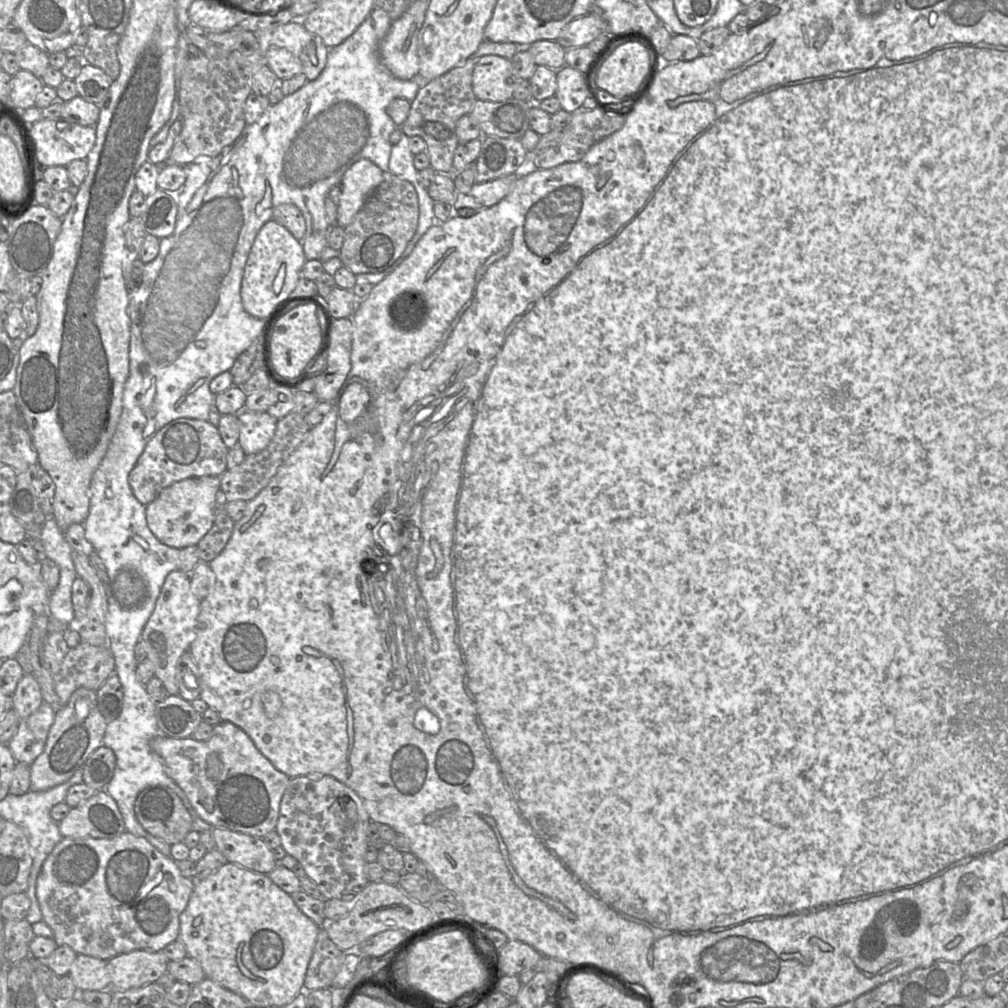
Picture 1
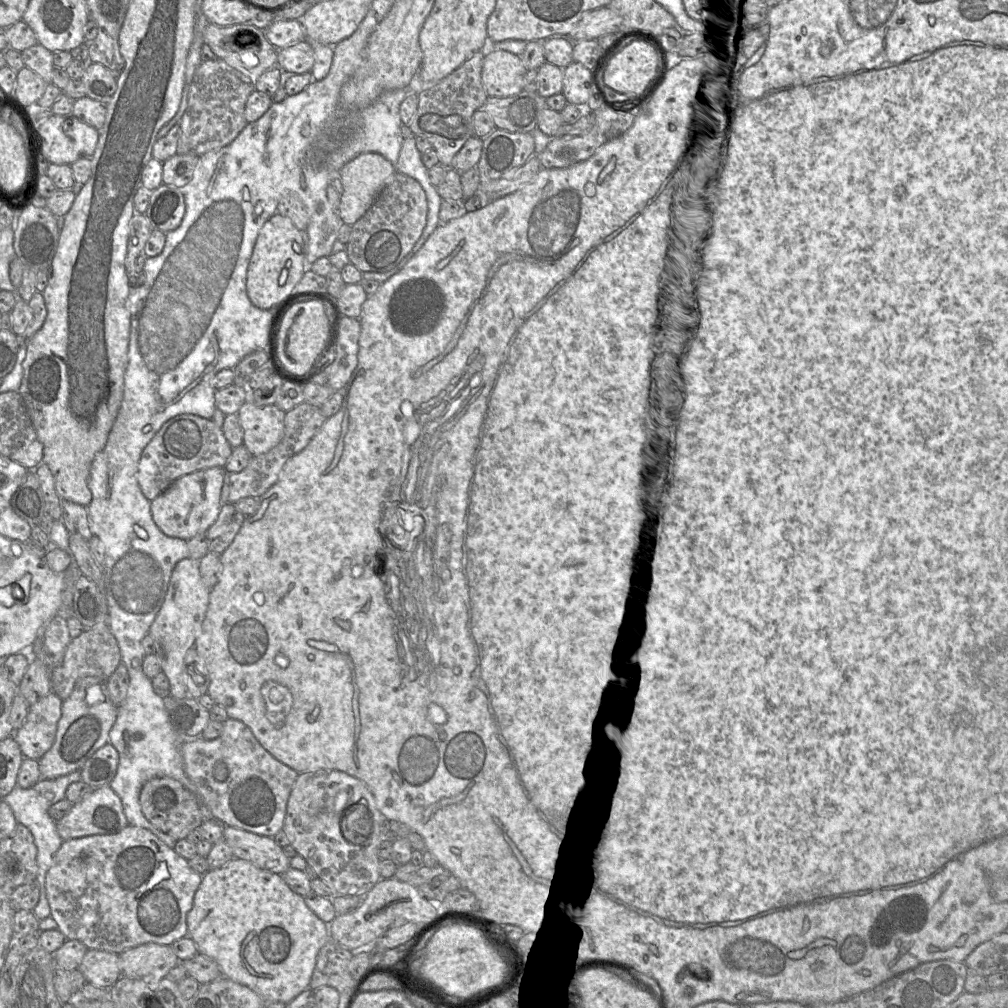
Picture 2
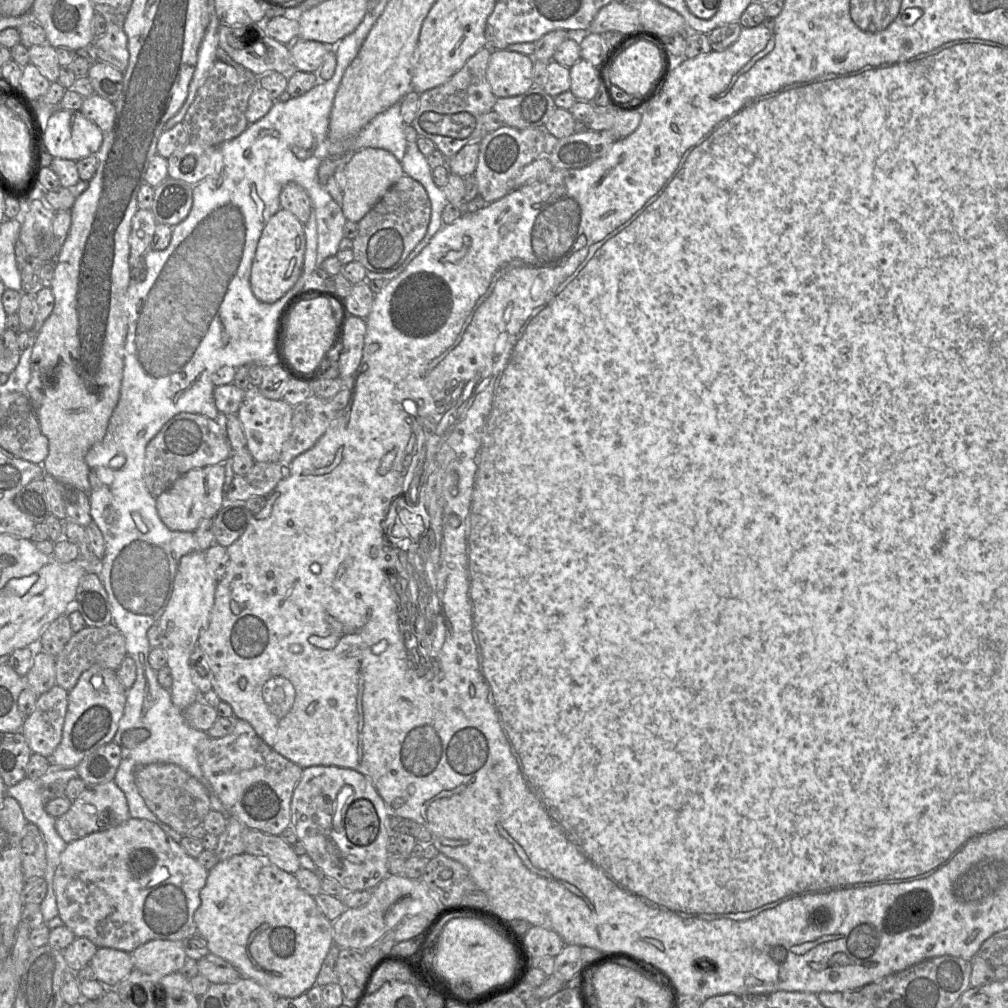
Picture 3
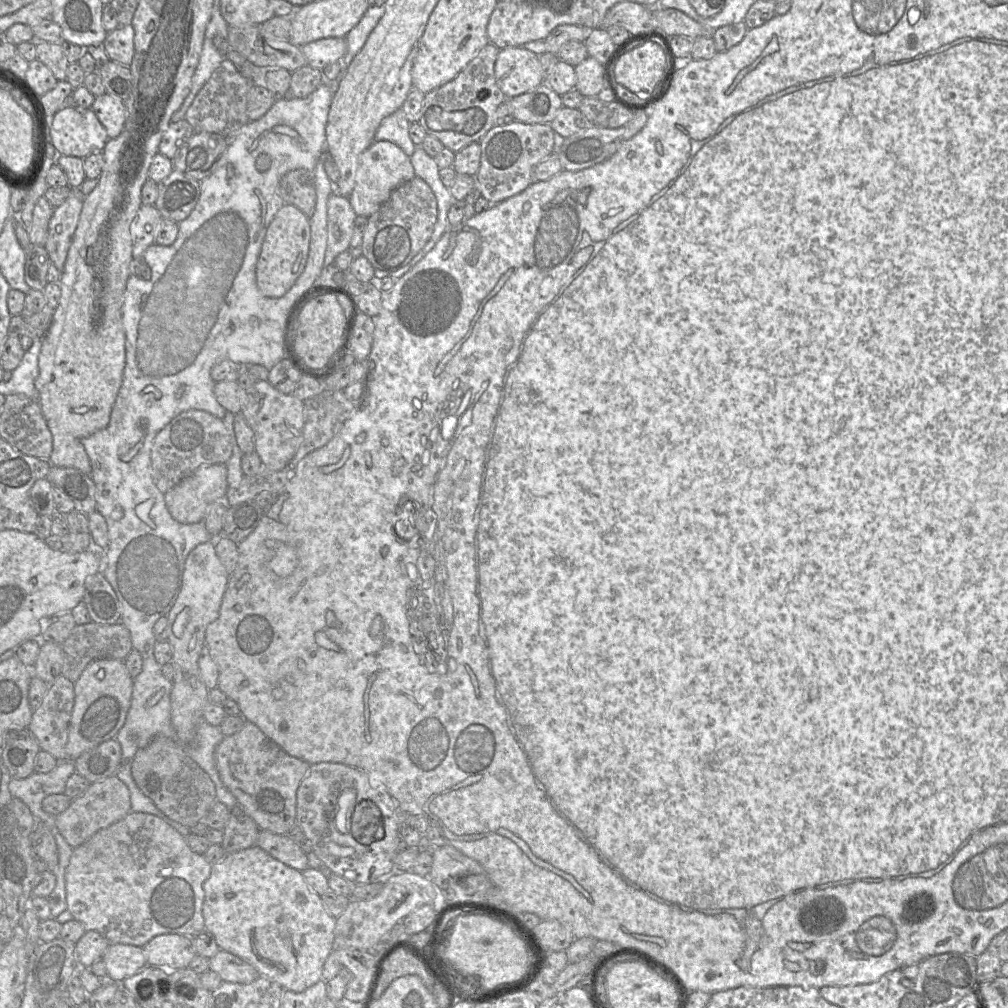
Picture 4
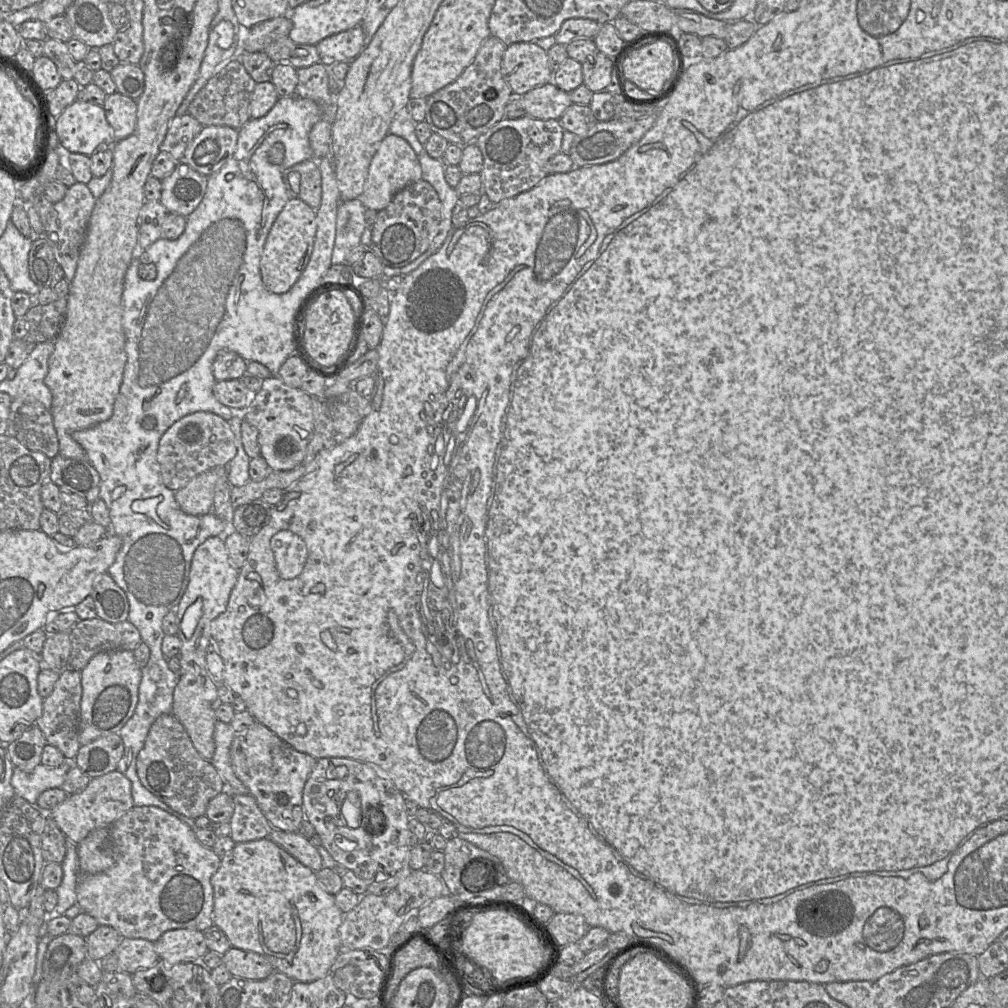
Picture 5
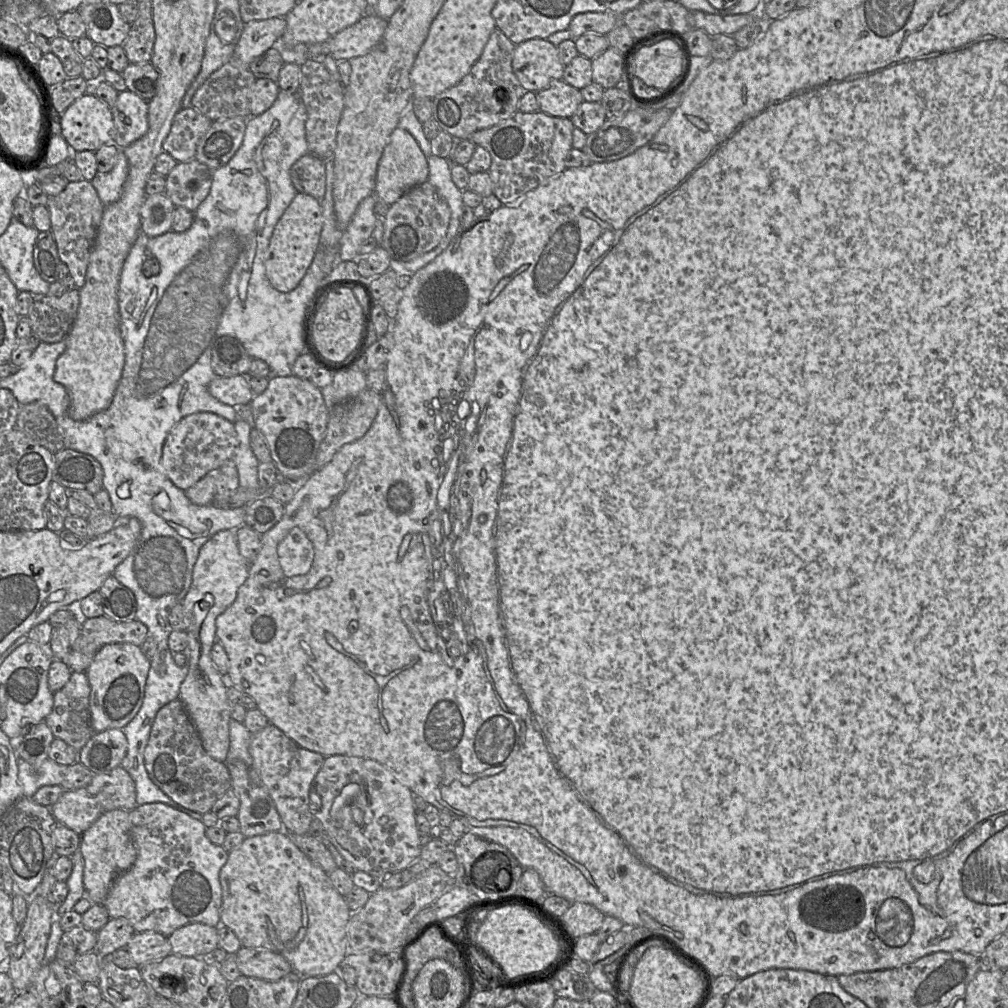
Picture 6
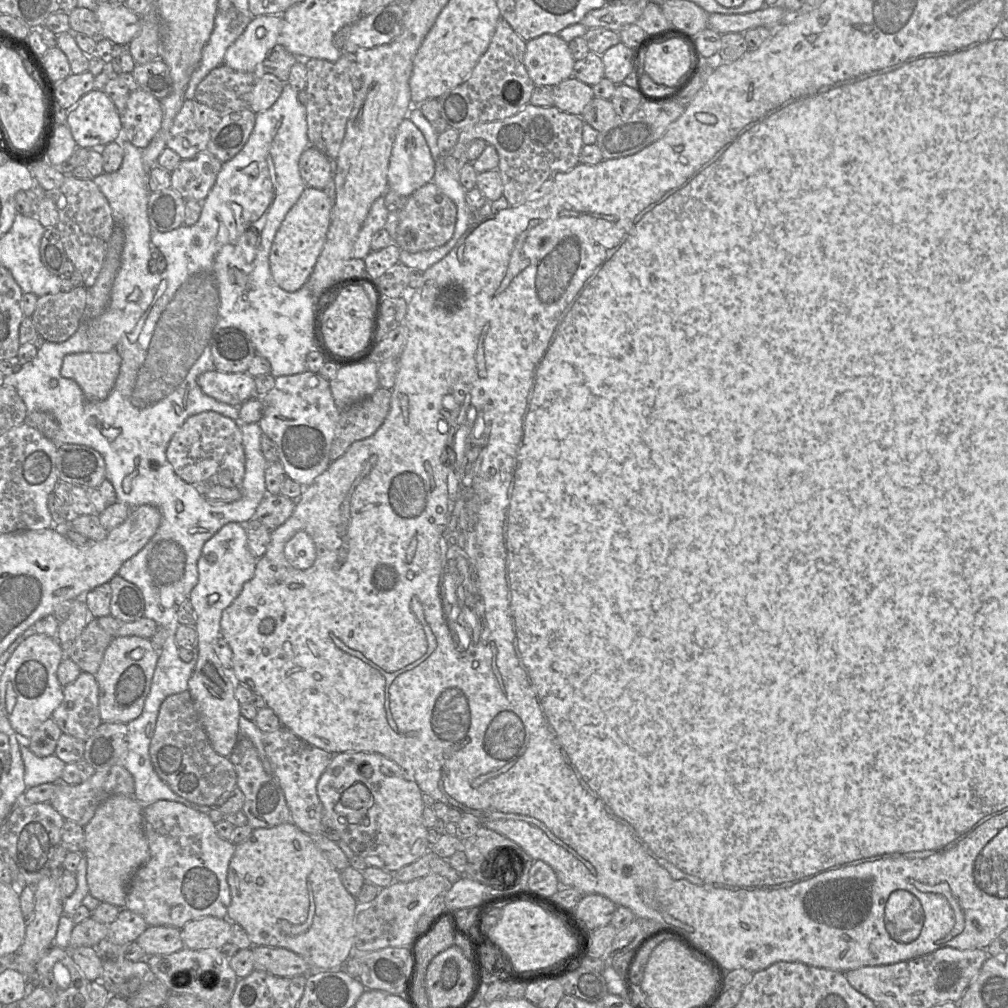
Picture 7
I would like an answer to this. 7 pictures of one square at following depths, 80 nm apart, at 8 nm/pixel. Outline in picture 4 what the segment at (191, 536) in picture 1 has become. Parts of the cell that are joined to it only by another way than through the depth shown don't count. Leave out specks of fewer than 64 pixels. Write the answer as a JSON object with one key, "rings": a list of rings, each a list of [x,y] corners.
{"rings":[[[211,464],[197,468],[164,493],[164,499],[176,521],[193,524],[204,521],[211,504],[226,496],[227,489],[226,465]]]}

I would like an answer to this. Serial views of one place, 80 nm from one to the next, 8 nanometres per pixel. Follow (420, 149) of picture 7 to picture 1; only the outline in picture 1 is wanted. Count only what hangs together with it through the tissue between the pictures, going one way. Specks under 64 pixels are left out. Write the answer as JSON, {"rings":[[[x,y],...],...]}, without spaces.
{"rings":[[[368,159],[355,162],[343,175],[337,224],[345,228],[383,181],[384,172]]]}

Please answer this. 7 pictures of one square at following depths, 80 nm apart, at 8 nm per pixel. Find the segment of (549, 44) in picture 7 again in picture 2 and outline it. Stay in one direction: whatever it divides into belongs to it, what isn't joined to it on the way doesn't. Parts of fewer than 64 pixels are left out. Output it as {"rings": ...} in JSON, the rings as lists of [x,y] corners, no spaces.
{"rings":[[[492,51],[483,59],[481,79],[488,97],[509,97],[523,91],[526,73],[516,54]]]}

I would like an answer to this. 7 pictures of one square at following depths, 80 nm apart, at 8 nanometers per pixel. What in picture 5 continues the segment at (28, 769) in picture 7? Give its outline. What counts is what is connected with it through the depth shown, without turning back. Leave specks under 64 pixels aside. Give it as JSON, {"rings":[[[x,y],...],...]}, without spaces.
{"rings":[[[66,761],[58,767],[37,765],[32,771],[25,772],[14,767],[11,785],[16,796],[38,807],[37,800],[42,792],[52,788],[61,788],[73,761]]]}

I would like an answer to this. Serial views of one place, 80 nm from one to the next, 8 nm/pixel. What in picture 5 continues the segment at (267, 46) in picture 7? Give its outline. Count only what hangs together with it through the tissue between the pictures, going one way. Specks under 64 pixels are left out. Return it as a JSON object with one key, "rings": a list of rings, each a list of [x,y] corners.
{"rings":[[[289,14],[258,23],[249,29],[245,51],[263,52],[272,42],[288,37],[291,29],[292,21]]]}

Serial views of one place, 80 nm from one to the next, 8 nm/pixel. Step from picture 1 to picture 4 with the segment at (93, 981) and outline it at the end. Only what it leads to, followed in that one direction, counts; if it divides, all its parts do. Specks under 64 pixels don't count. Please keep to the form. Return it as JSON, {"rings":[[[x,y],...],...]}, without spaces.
{"rings":[[[110,944],[101,958],[106,966],[107,980],[121,982],[147,966],[142,947],[129,944]]]}

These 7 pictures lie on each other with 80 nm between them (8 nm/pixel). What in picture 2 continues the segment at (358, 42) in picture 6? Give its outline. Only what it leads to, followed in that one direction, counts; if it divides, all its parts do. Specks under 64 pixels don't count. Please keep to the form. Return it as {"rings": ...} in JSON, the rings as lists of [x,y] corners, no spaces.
{"rings":[[[301,40],[278,50],[278,67],[285,75],[309,73],[314,65],[314,51],[310,43]]]}

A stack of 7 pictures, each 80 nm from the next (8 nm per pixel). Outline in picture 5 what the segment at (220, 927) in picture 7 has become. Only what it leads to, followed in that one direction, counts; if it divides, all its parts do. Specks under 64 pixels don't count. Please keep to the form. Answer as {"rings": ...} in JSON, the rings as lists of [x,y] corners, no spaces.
{"rings":[[[173,929],[163,933],[154,942],[159,961],[168,965],[193,962],[209,950],[203,931],[194,929]]]}

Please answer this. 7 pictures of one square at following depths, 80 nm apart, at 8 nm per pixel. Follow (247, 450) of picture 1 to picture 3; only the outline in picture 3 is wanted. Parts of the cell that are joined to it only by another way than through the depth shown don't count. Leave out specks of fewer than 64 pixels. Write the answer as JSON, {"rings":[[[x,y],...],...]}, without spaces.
{"rings":[[[249,387],[238,410],[237,416],[243,426],[247,449],[255,462],[270,462],[279,458],[283,445],[292,431],[293,406],[283,399],[265,397],[258,387]]]}

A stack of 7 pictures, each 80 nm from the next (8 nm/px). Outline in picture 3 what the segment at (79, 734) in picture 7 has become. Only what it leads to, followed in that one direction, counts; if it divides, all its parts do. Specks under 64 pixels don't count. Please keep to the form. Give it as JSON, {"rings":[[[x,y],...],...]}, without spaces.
{"rings":[[[58,685],[38,696],[34,711],[21,728],[32,753],[52,755],[62,738],[67,706],[68,692]]]}

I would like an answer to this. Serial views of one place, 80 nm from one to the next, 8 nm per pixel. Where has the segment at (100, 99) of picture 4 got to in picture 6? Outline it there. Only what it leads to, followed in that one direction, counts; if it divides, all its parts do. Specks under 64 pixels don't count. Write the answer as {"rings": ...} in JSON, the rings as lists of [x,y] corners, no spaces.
{"rings":[[[129,90],[119,92],[111,111],[116,127],[114,143],[120,149],[124,149],[147,133],[148,101],[135,93]]]}

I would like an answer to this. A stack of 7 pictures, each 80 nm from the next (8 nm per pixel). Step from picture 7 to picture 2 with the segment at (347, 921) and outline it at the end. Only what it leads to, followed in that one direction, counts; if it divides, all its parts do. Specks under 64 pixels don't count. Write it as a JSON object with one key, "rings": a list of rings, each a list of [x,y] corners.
{"rings":[[[233,858],[222,867],[208,870],[203,875],[201,883],[194,894],[193,906],[187,913],[186,921],[188,927],[187,936],[191,937],[195,942],[198,953],[213,958],[220,967],[222,977],[226,977],[236,983],[247,986],[267,1003],[289,1002],[309,987],[316,965],[317,955],[330,936],[329,924],[323,922],[307,907],[304,898],[294,893],[280,874],[263,870],[247,860],[238,858]]]}

